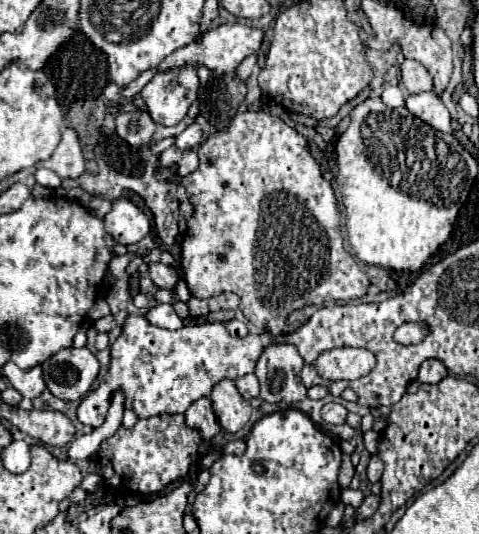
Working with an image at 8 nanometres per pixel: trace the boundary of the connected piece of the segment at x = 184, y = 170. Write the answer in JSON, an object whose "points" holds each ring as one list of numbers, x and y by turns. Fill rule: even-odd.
{"points":[[194,150,184,152,184,156,182,156,180,164,178,164,178,174,180,174,180,176,186,176,186,174,194,172,196,168,198,168,198,154,196,154]]}

